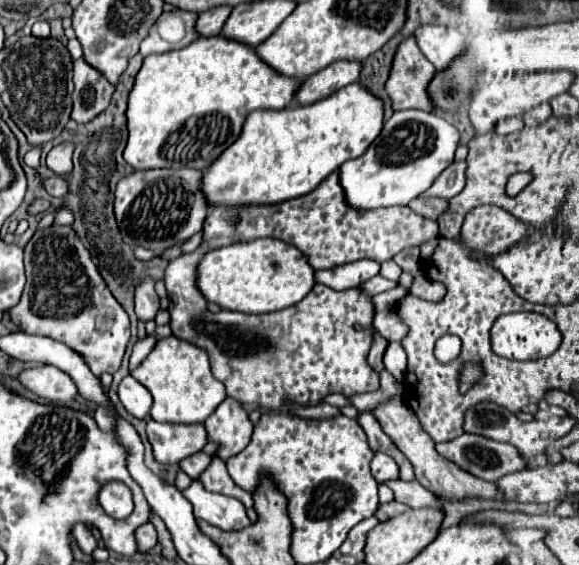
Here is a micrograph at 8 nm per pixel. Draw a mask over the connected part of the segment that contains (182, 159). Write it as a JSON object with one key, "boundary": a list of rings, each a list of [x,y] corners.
{"boundary":[[[223,36],[197,38],[187,48],[171,50],[159,56],[147,56],[135,78],[127,102],[127,146],[123,158],[135,170],[151,168],[193,168],[205,170],[241,132],[243,120],[253,110],[281,110],[293,102],[297,90],[295,78],[285,78],[271,70],[251,46]]]}

